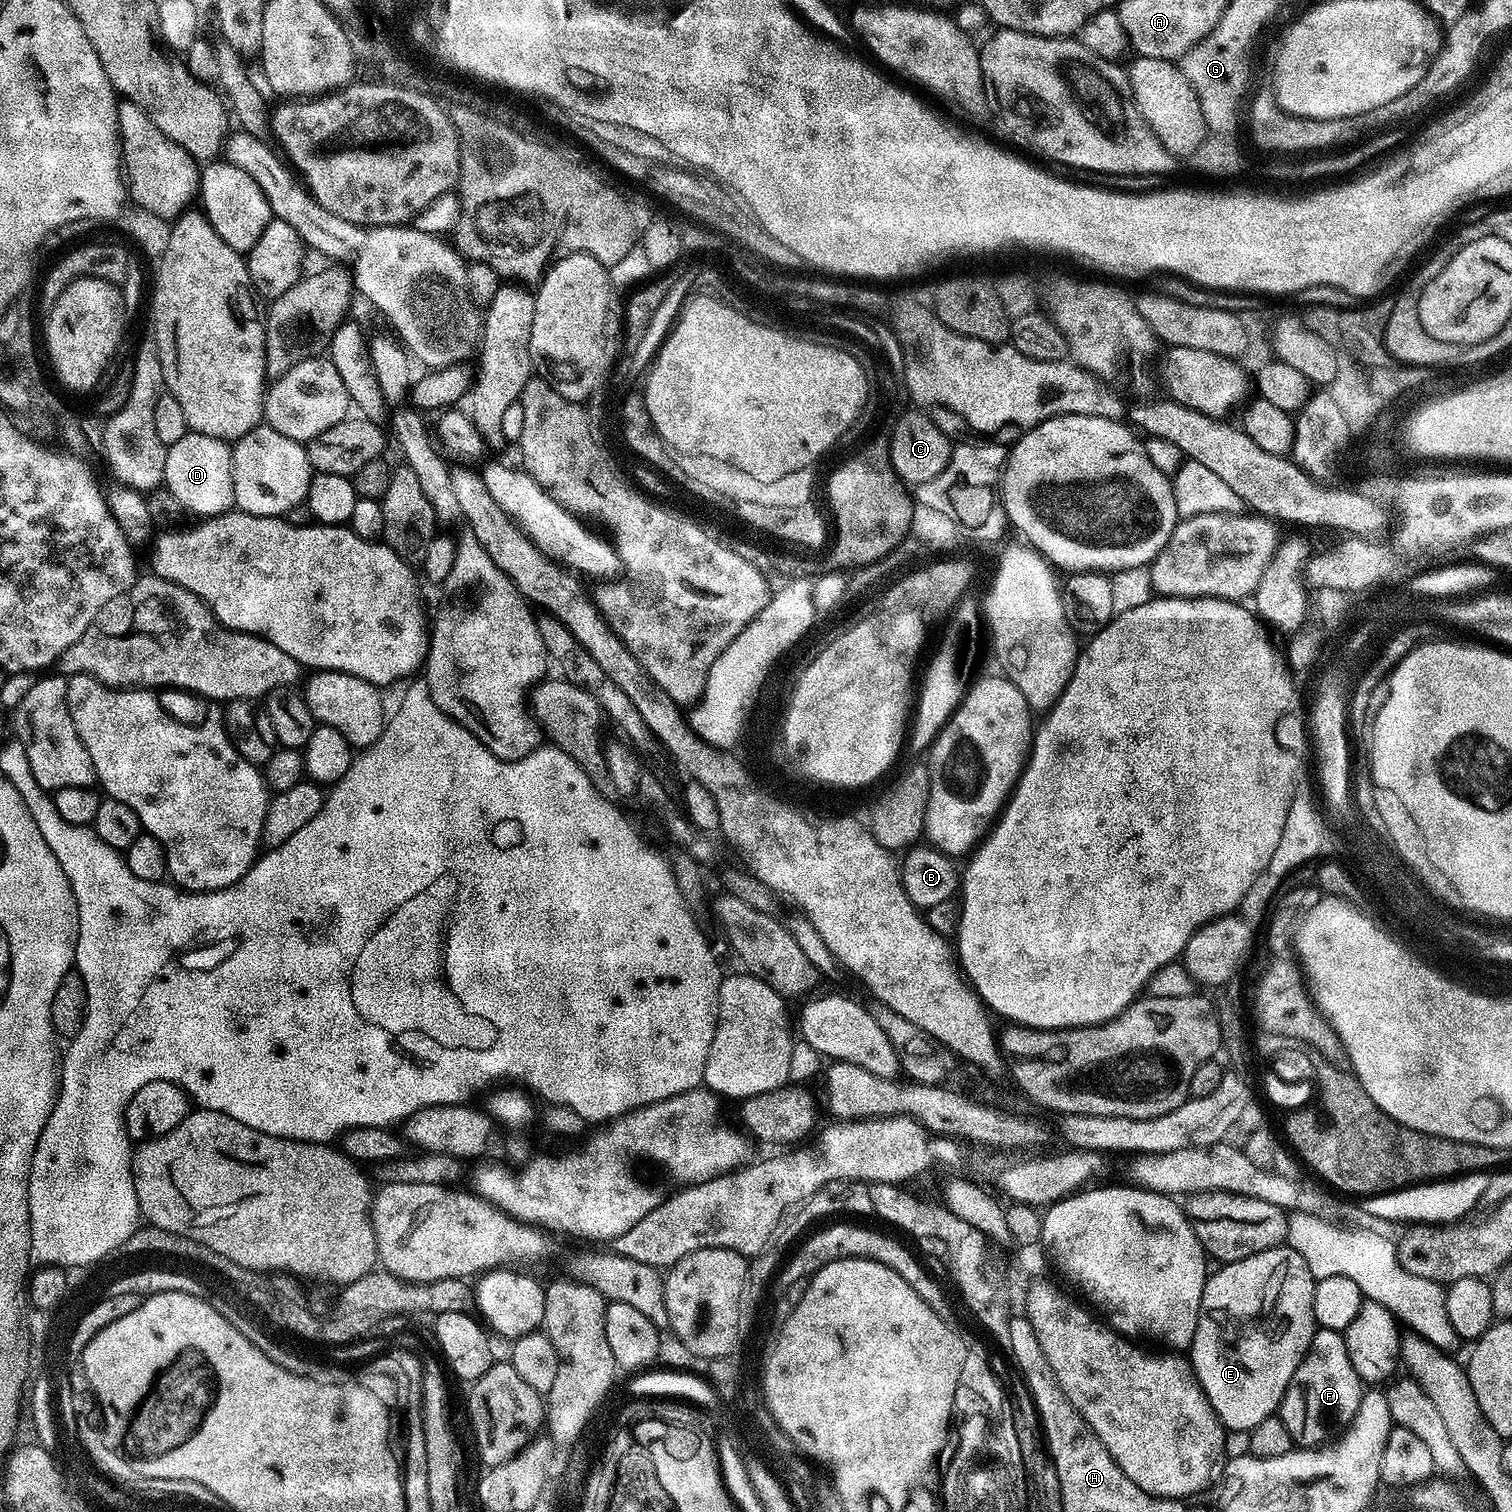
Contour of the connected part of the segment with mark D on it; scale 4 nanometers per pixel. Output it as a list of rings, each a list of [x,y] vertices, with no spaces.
[[[189,431],[178,442],[167,445],[163,487],[178,498],[178,502],[189,513],[197,512],[197,517],[211,518],[223,516],[233,511],[234,478],[232,477],[232,448],[218,438]]]

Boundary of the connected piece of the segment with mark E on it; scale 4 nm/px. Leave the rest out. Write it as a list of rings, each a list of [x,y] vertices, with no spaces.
[[[1287,1246],[1262,1250],[1258,1254],[1250,1254],[1250,1258],[1242,1258],[1238,1262],[1220,1264],[1217,1269],[1217,1272],[1215,1269],[1209,1275],[1204,1287],[1200,1317],[1198,1318],[1198,1330],[1194,1330],[1194,1338],[1190,1349],[1190,1363],[1192,1371],[1196,1373],[1196,1381],[1202,1386],[1202,1390],[1206,1394],[1210,1406],[1215,1410],[1220,1423],[1224,1425],[1225,1429],[1232,1431],[1233,1428],[1236,1432],[1247,1434],[1251,1432],[1254,1426],[1258,1426],[1258,1422],[1262,1422],[1279,1409],[1282,1398],[1294,1378],[1294,1370],[1298,1370],[1302,1358],[1310,1350],[1310,1342],[1314,1338],[1318,1327],[1314,1318],[1314,1290],[1316,1289],[1317,1280],[1310,1274],[1310,1269],[1306,1267],[1302,1254],[1298,1254],[1293,1248]]]

